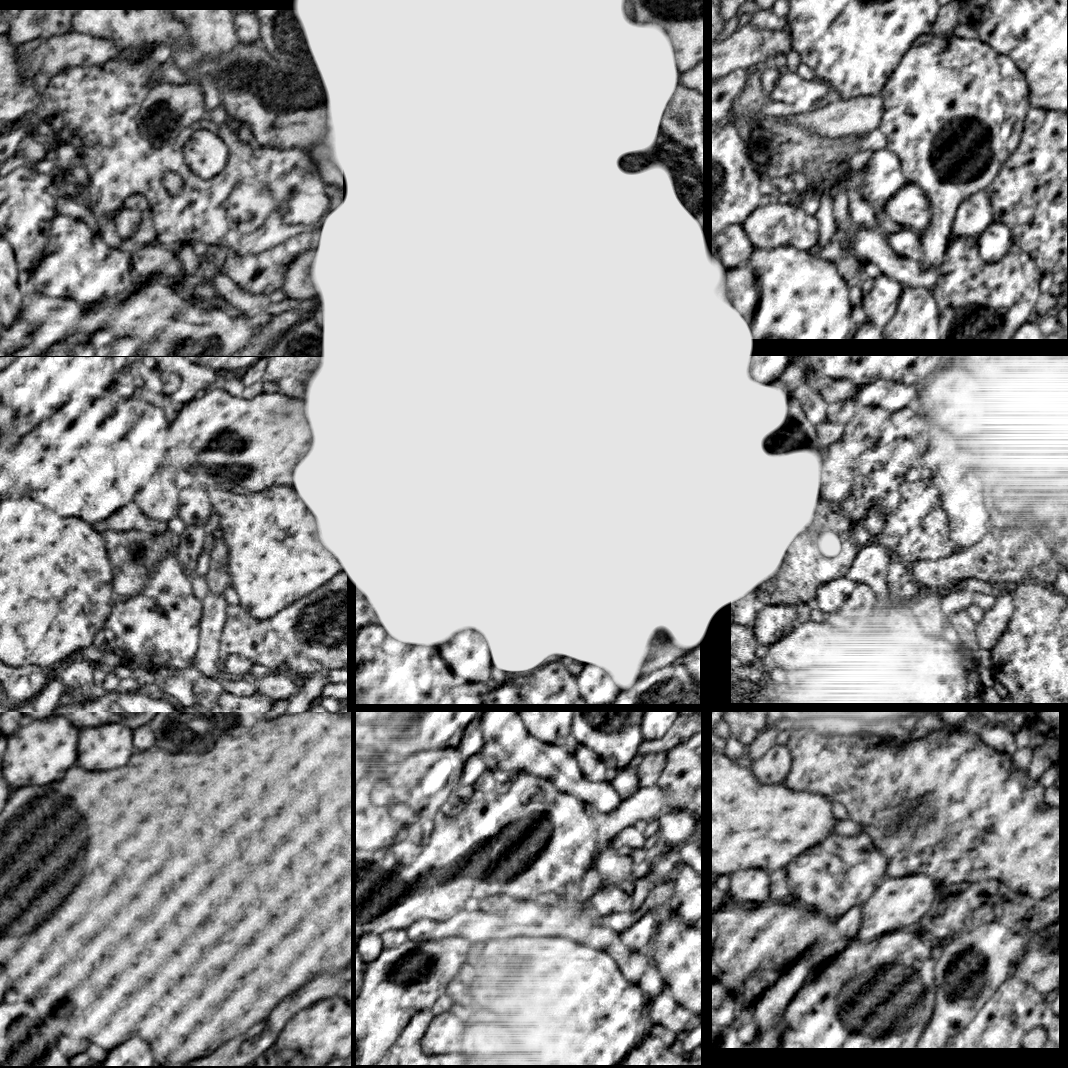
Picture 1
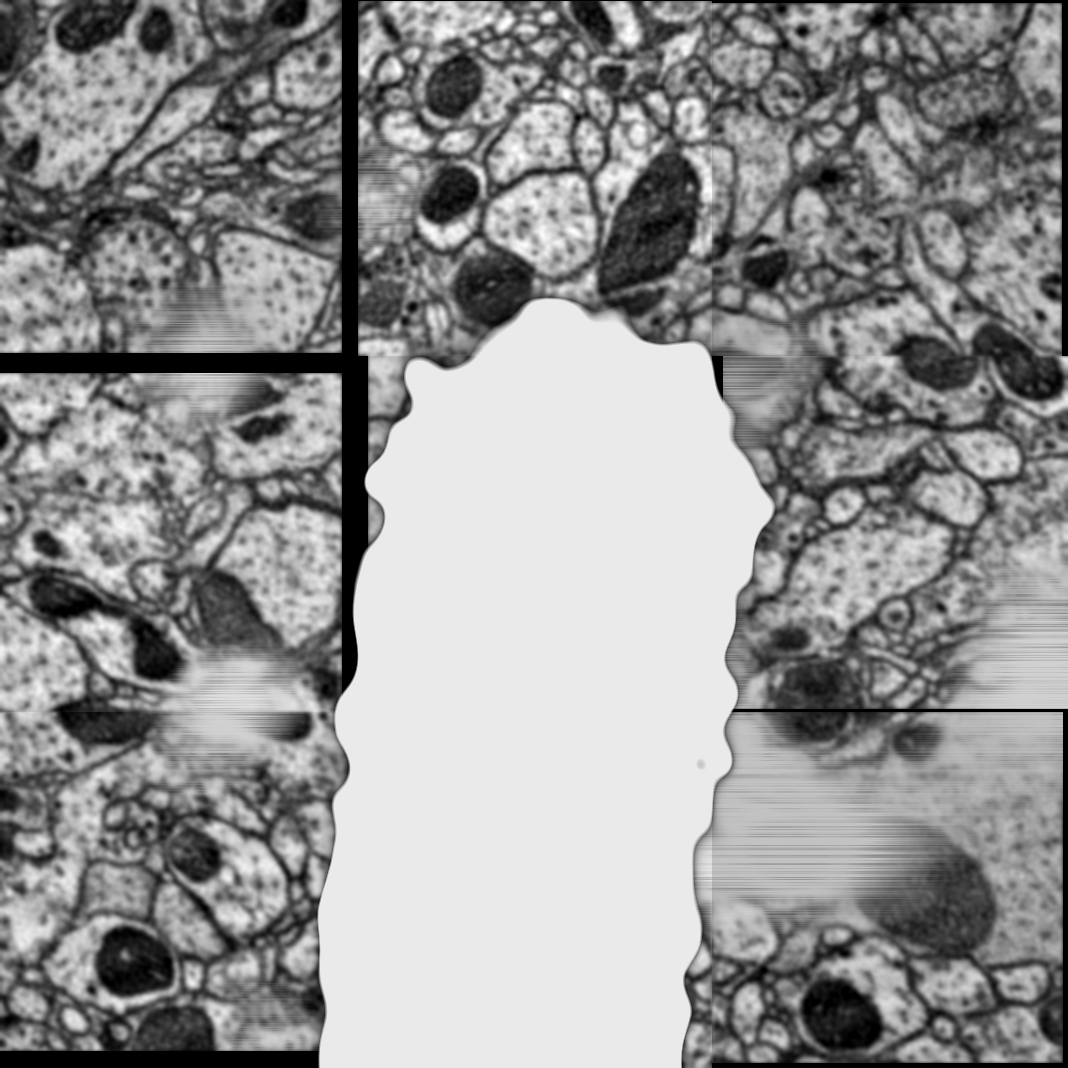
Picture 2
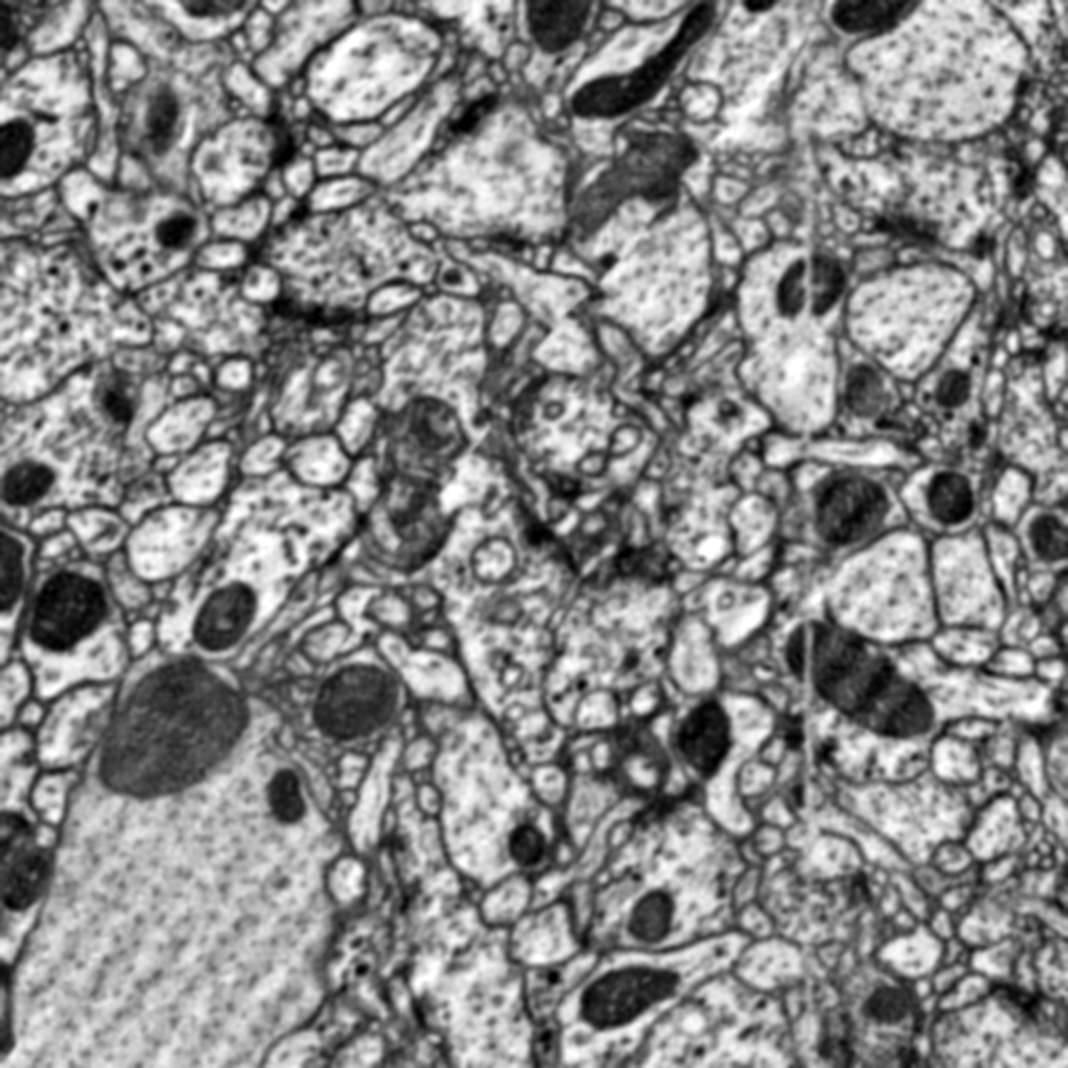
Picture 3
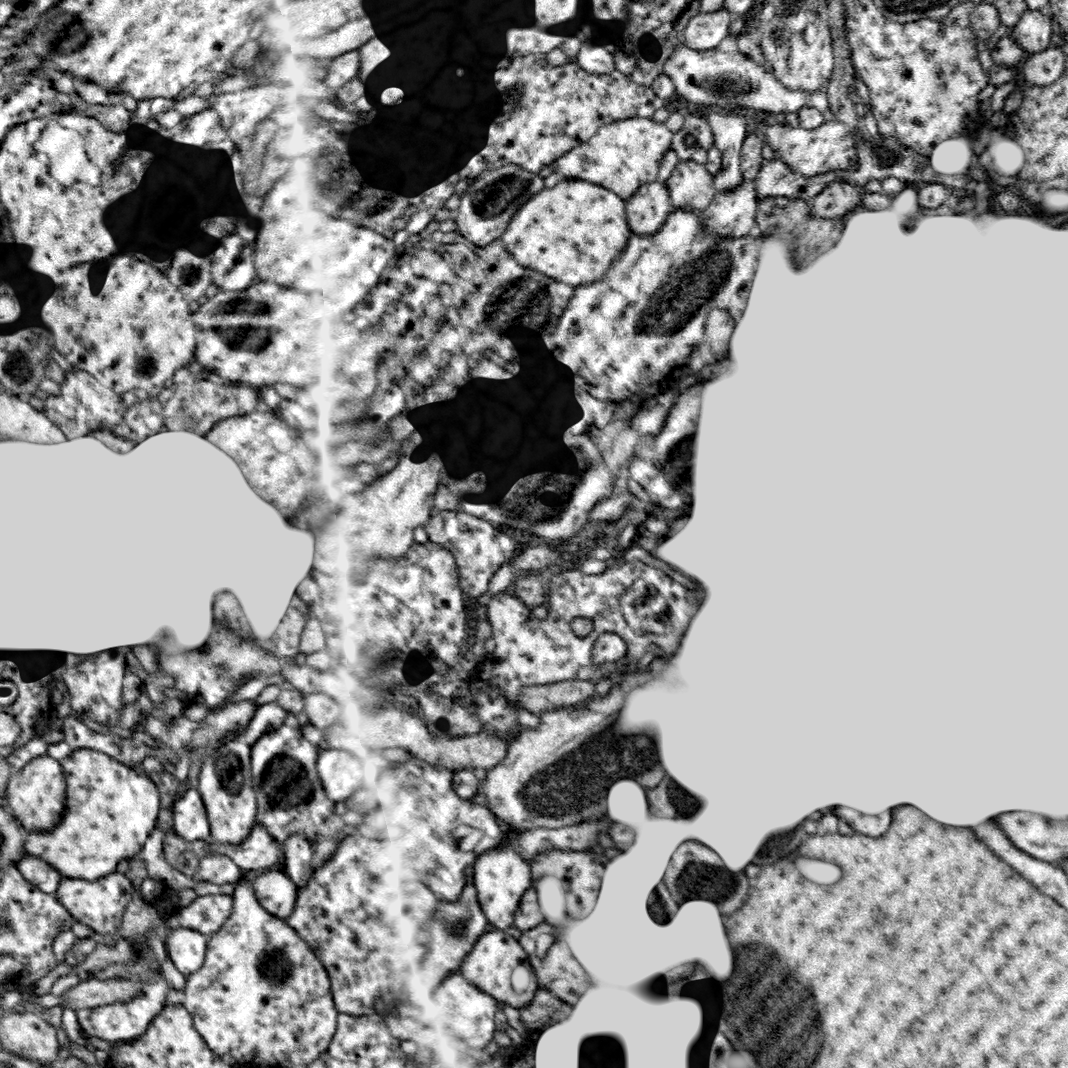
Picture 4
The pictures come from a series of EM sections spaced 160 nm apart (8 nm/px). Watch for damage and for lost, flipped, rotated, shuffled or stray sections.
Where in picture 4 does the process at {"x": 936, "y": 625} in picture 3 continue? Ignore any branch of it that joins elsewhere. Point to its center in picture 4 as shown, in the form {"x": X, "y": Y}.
{"x": 574, "y": 231}

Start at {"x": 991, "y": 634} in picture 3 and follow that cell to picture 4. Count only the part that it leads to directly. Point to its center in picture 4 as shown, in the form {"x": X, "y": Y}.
{"x": 648, "y": 210}

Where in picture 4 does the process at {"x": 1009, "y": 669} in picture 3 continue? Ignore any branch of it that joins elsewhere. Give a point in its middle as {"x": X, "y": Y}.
{"x": 691, "y": 186}

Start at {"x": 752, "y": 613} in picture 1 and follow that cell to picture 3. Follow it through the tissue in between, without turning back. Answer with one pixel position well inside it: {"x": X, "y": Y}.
{"x": 955, "y": 761}

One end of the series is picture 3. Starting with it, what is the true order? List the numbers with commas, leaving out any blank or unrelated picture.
3, 2, 1, 4

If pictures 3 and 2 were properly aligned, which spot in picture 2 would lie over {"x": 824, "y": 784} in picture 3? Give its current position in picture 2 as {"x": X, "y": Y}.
{"x": 752, "y": 236}

